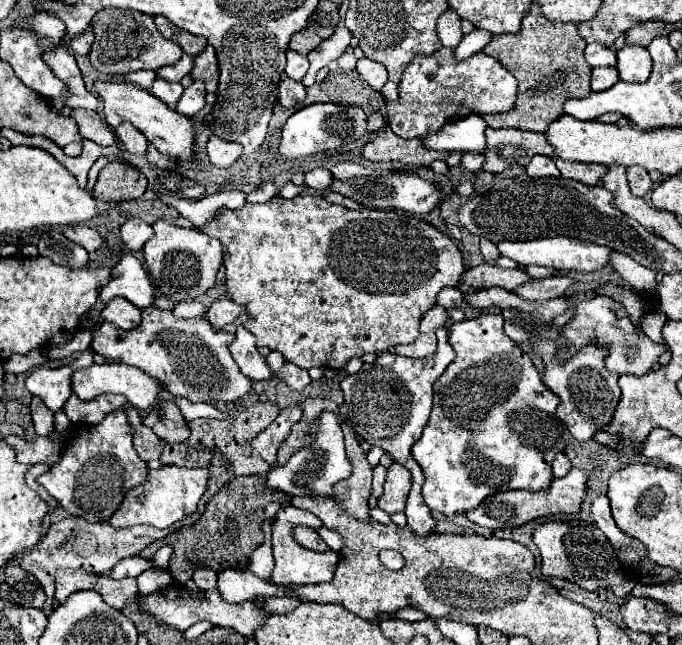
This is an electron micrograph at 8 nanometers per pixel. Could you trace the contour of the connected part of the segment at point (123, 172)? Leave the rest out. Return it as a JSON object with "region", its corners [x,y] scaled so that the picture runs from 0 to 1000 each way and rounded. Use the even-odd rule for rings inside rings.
{"region":[[[160,250],[136,290],[136,305],[148,312],[204,309],[216,293],[216,274],[195,256]]]}

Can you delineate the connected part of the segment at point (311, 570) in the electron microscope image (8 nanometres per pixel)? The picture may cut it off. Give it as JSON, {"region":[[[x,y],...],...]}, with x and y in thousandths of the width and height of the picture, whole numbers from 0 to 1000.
{"region":[[[415,783],[403,802],[400,811],[400,864],[403,864],[403,882],[397,888],[397,904],[409,910],[438,910],[438,907],[453,907],[453,904],[479,904],[491,891],[491,879],[497,870],[497,860],[491,854],[479,857],[462,857],[456,851],[441,848],[430,836],[430,817],[444,814],[444,808],[462,808],[462,798],[444,789],[435,789],[430,783]]]}

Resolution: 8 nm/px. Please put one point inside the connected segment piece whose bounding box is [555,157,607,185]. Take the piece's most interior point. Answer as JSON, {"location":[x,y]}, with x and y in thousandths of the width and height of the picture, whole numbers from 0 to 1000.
{"location":[864,268]}

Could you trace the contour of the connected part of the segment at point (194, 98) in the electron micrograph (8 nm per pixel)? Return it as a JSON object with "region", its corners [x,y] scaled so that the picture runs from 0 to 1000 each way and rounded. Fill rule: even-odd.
{"region":[[[286,126],[283,132],[277,132],[277,135],[268,141],[268,147],[265,147],[257,172],[262,172],[265,178],[283,181],[283,178],[289,178],[298,166],[301,166],[301,132],[298,132],[298,126]]]}

